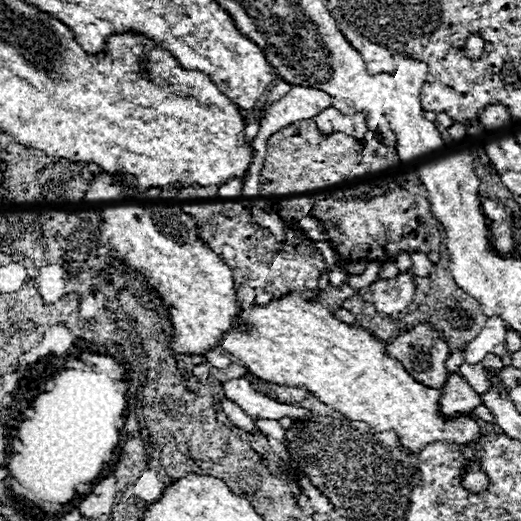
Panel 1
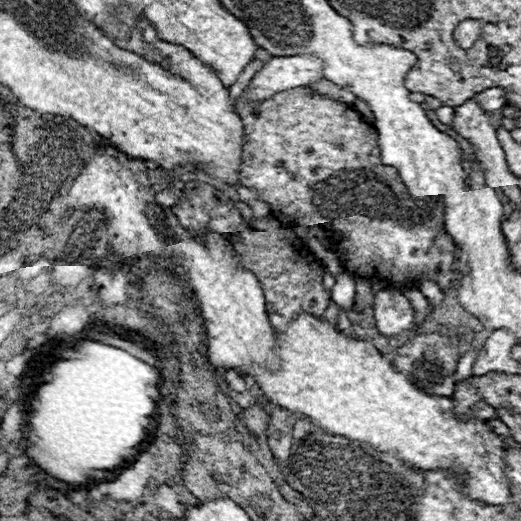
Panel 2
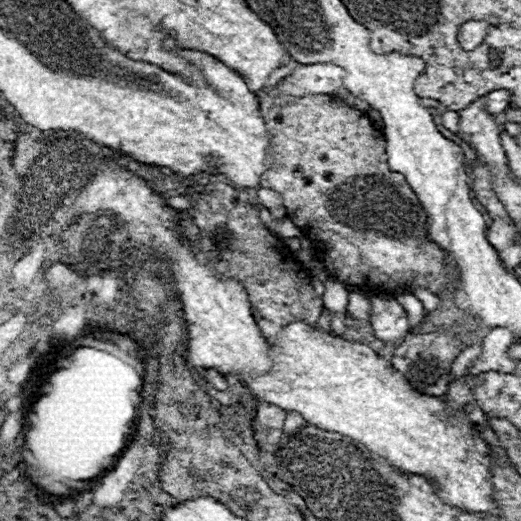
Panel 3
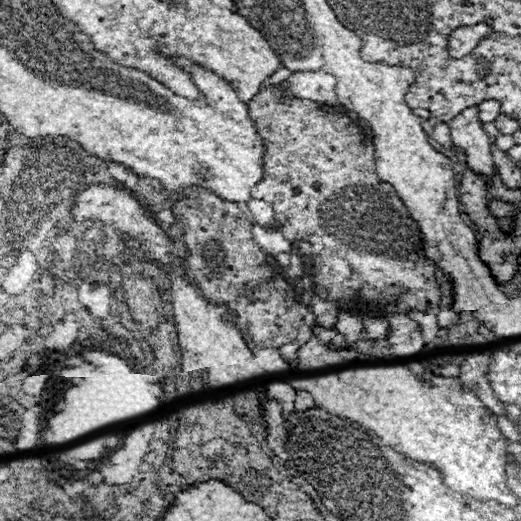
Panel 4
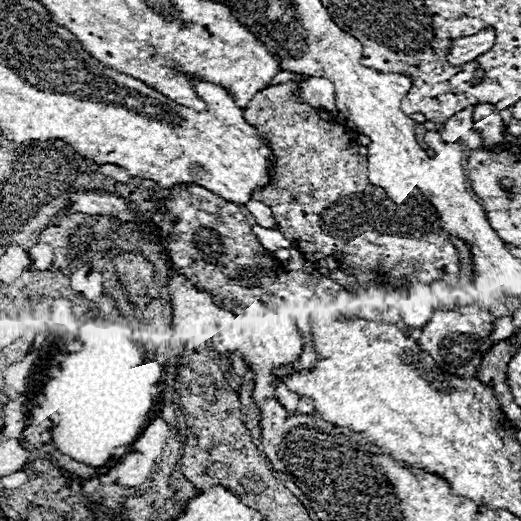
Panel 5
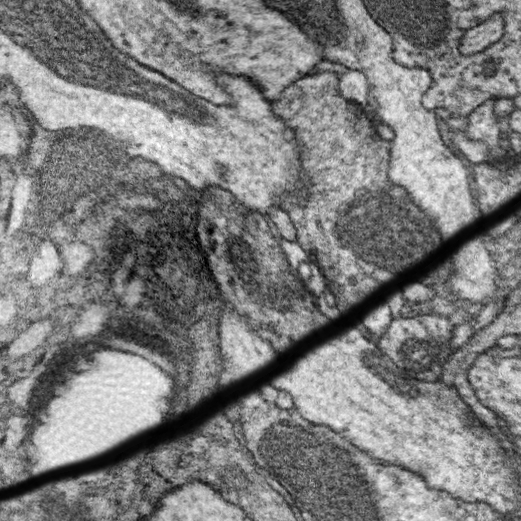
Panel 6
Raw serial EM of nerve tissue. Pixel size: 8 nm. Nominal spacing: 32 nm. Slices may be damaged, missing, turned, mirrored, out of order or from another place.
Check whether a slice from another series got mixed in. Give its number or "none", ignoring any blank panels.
none

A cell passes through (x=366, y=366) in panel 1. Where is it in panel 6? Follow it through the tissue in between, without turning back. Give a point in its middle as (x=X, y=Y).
(x=335, y=374)

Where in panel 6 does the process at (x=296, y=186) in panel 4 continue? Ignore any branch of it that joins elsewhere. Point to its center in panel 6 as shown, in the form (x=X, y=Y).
(x=386, y=269)

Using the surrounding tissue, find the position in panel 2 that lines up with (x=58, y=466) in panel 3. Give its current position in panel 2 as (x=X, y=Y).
(x=68, y=452)

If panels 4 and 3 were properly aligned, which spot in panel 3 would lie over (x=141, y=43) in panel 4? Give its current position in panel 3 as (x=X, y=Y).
(x=153, y=36)

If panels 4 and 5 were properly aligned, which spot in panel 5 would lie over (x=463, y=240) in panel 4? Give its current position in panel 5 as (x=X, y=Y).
(x=470, y=212)

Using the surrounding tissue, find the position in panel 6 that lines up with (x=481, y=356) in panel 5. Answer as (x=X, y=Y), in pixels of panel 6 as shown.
(x=440, y=363)

